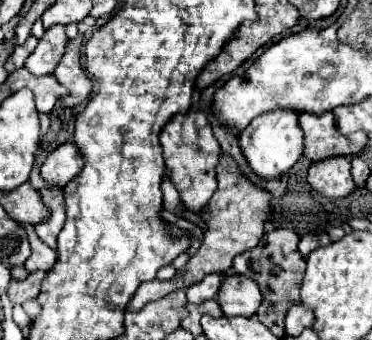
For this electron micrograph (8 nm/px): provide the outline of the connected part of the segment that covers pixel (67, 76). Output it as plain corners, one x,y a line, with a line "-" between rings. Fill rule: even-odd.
82,37
68,41
66,53
56,67
54,77
70,92
61,99
65,107
73,108
88,100
92,93
92,79
86,75
82,65

